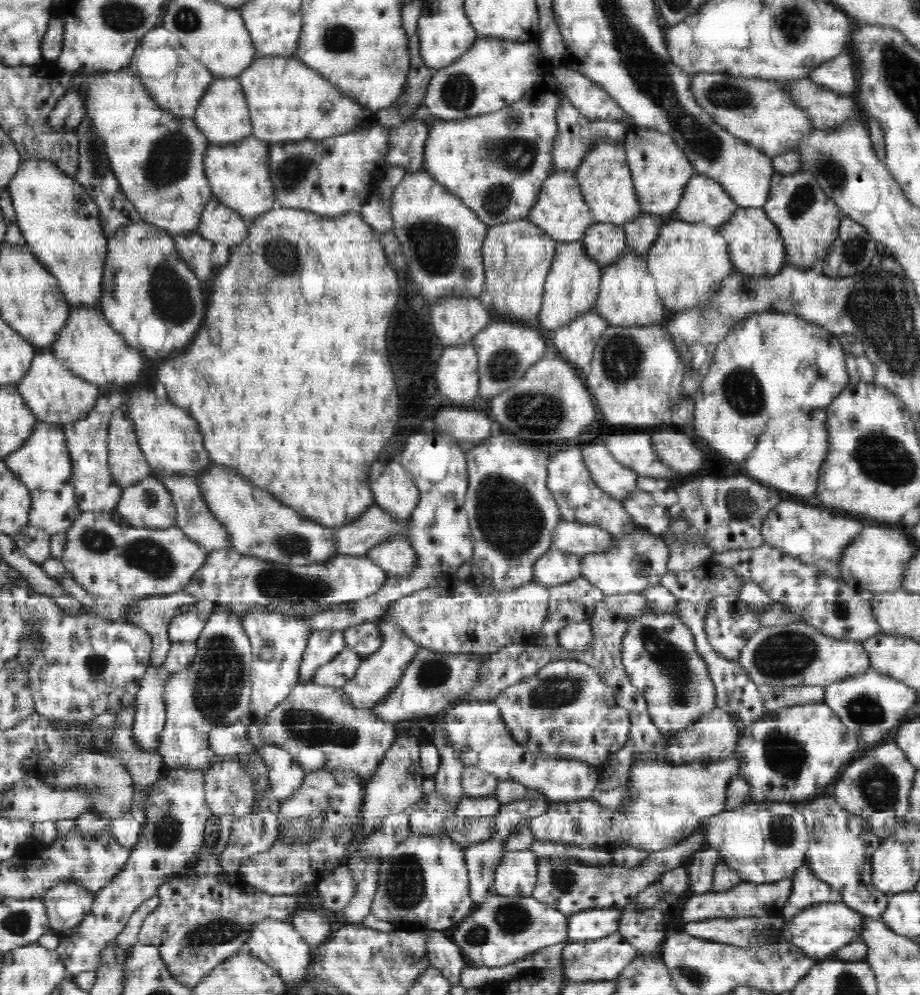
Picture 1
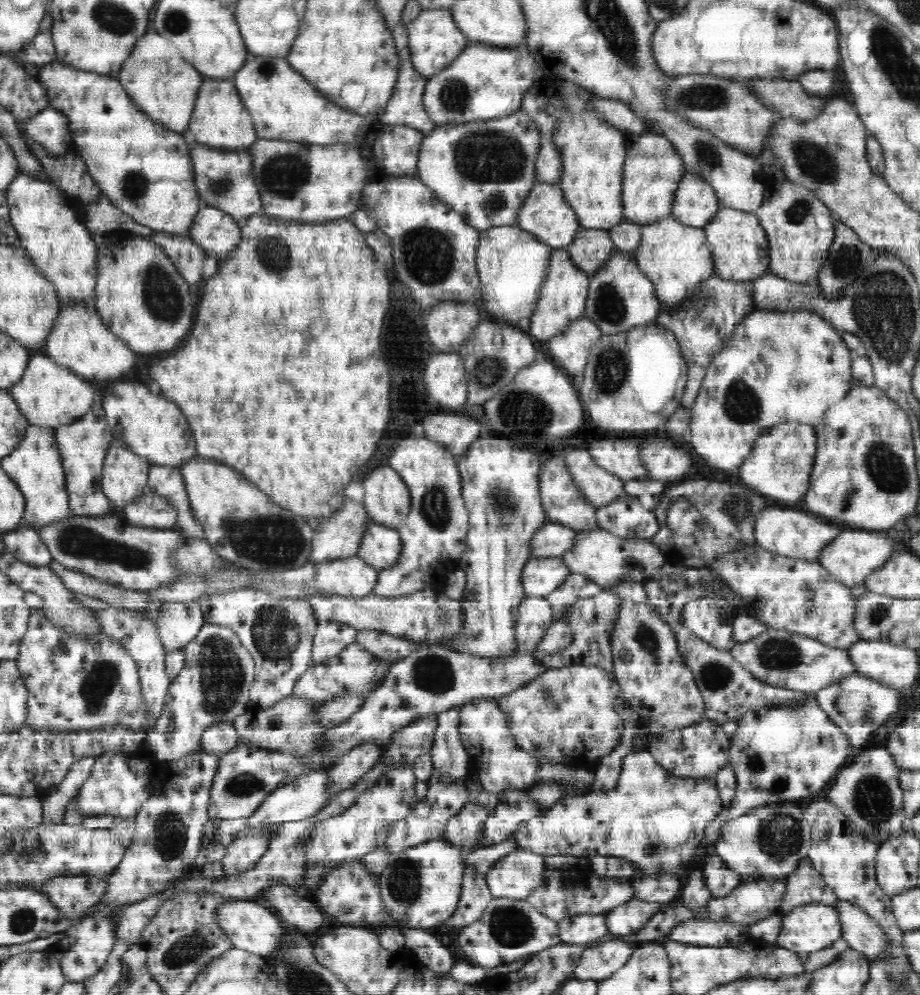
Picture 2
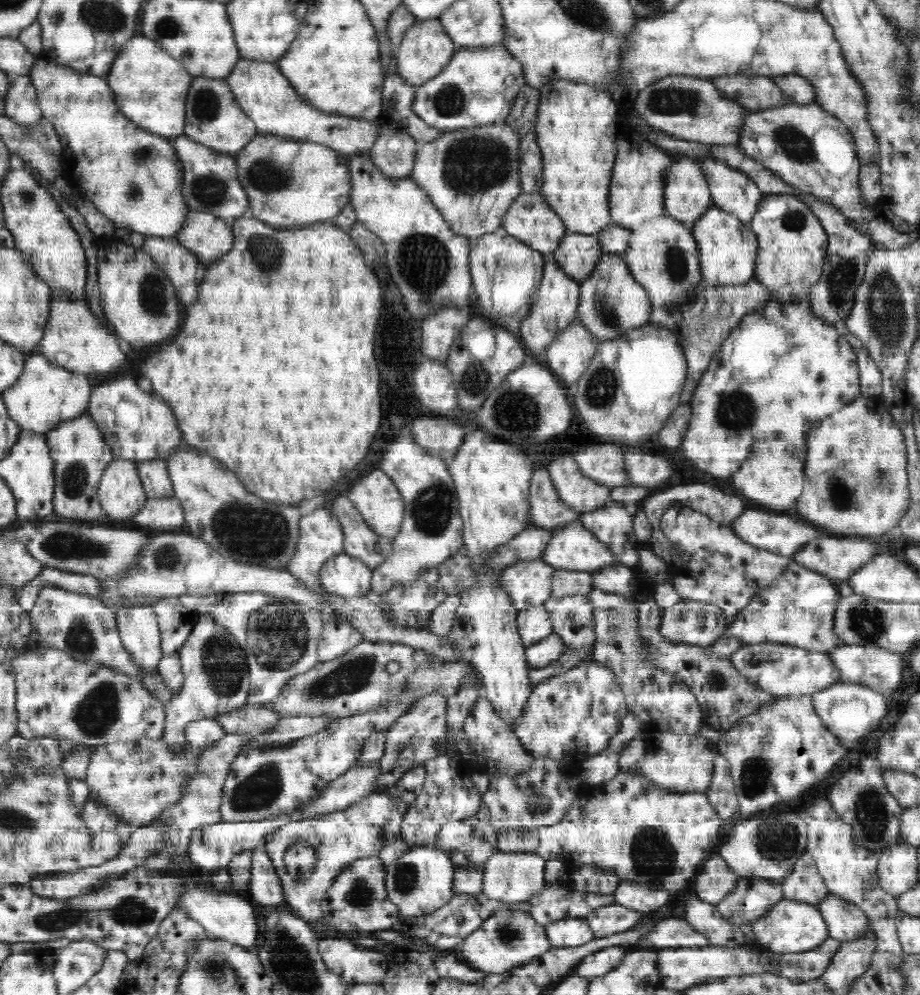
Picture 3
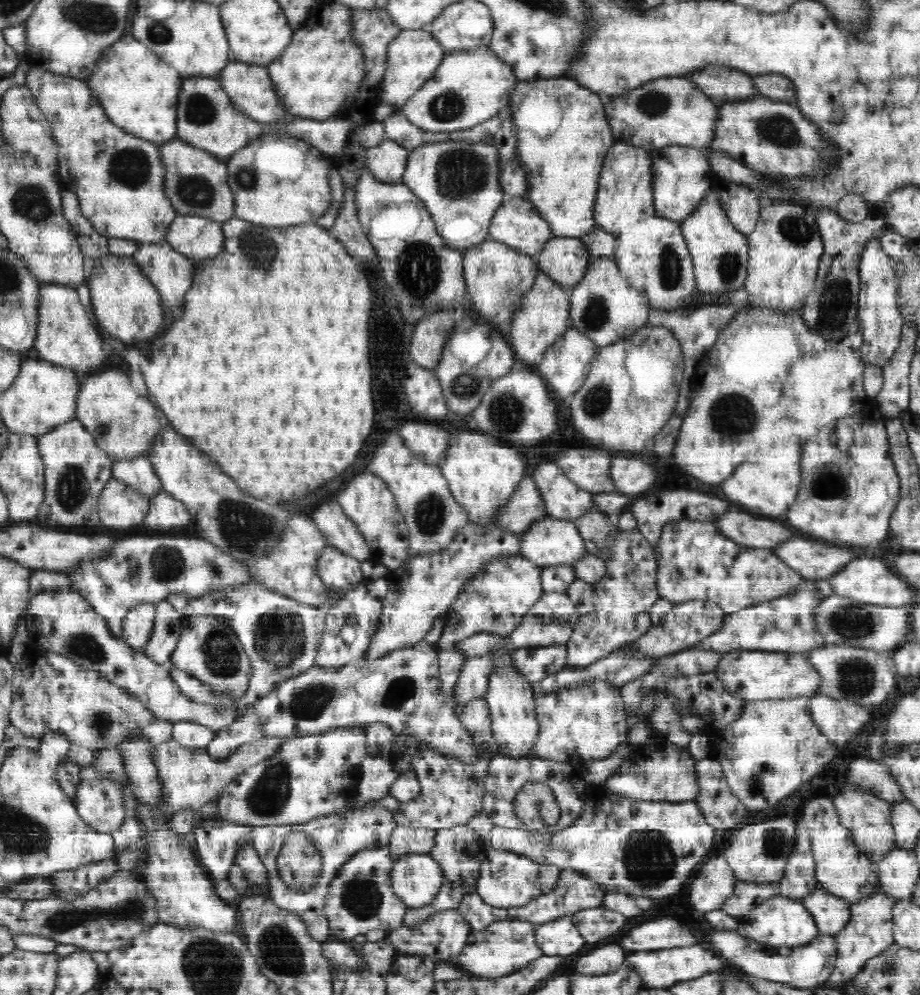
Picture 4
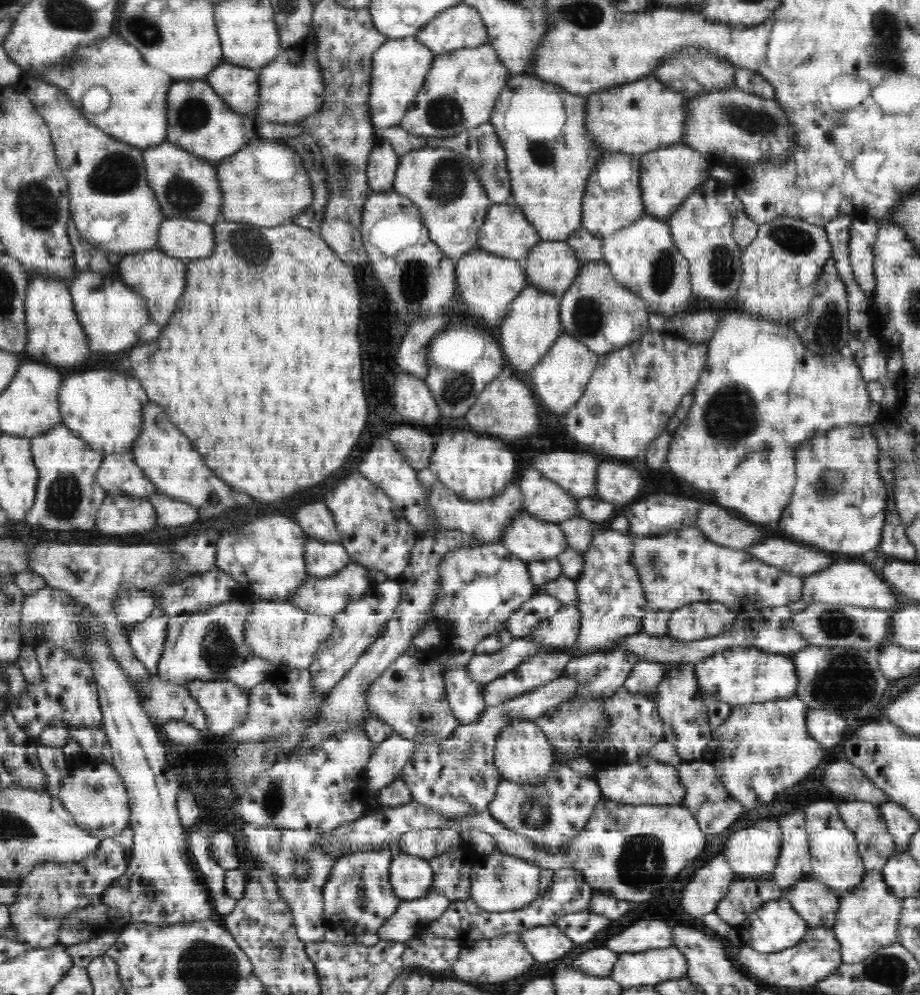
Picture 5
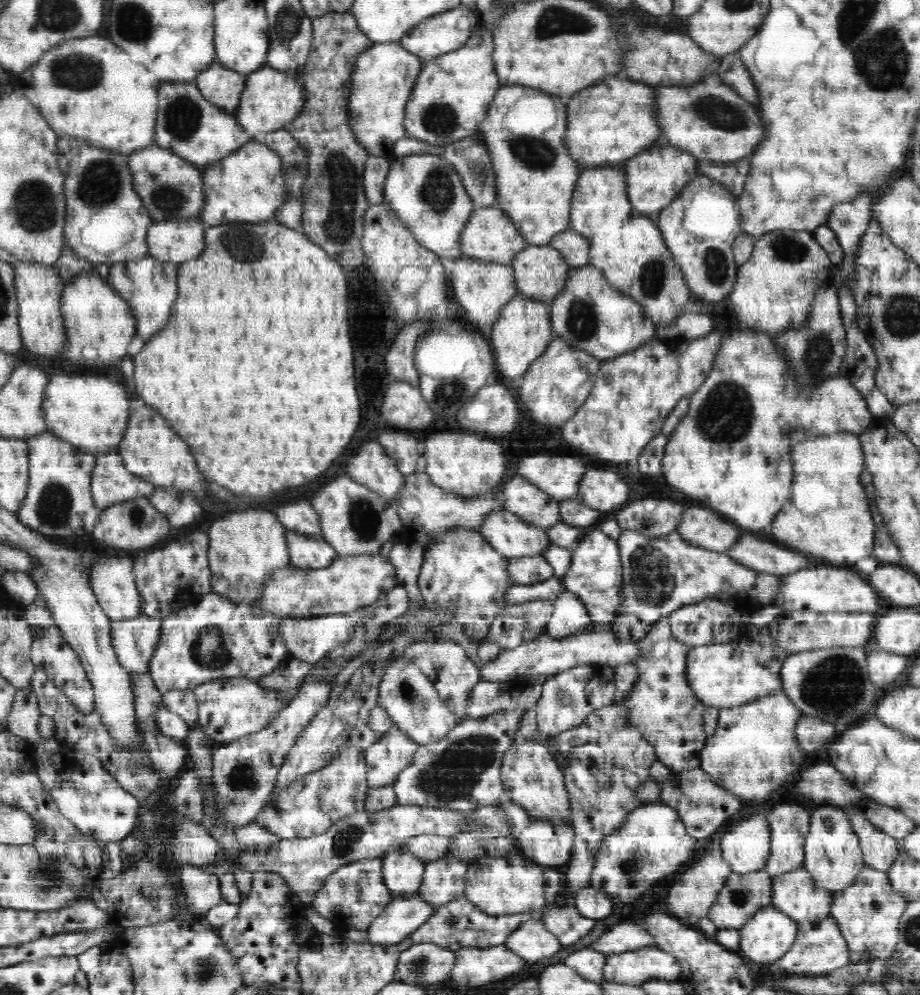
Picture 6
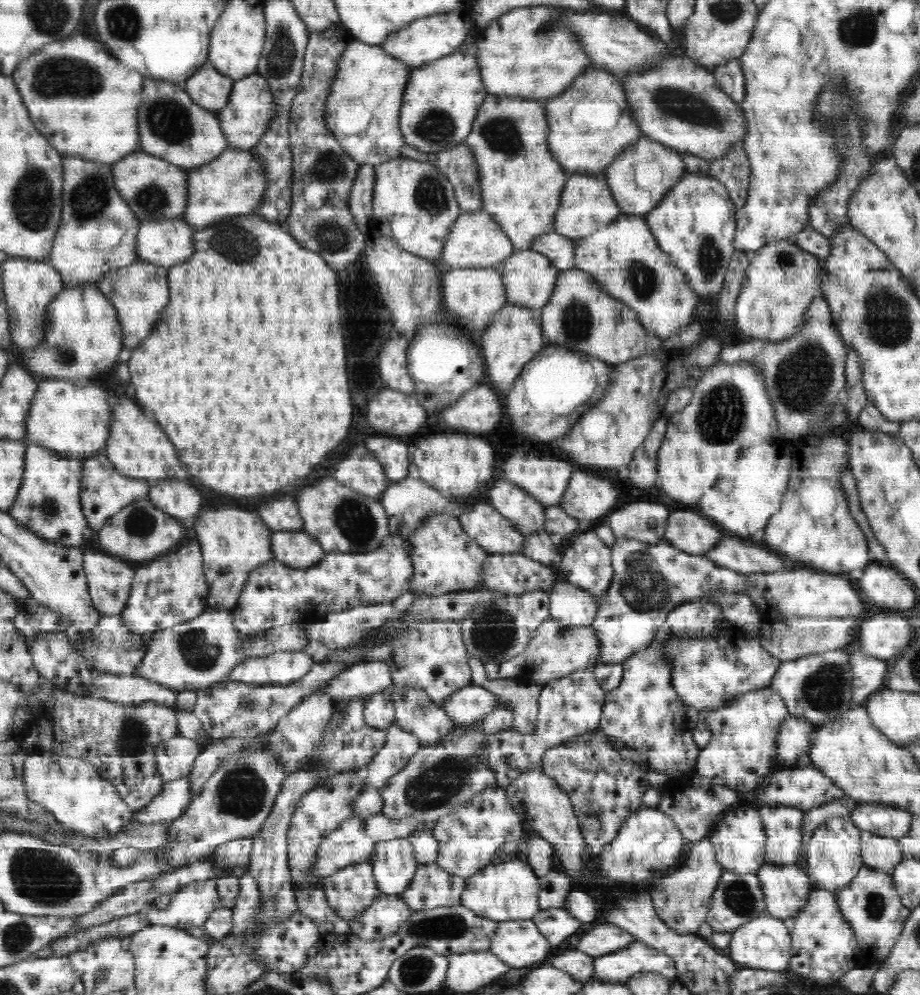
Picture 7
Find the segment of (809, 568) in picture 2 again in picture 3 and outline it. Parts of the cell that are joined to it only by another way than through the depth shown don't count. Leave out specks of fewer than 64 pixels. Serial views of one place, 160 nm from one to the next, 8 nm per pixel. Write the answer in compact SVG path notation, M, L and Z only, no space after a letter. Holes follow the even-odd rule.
M792 562L769 590L757 596L729 624L728 637L744 645L776 643L797 646L818 652L829 652L844 645L834 635L834 610L842 600L834 580Z

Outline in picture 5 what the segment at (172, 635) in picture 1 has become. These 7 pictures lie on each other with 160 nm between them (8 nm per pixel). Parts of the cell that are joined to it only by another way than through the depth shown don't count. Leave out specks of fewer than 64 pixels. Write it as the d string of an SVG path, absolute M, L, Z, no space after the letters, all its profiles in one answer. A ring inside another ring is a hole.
M158 606L146 621L140 622L134 628L128 628L128 644L136 659L142 662L151 674L157 673L158 662L164 652L169 618L164 609Z

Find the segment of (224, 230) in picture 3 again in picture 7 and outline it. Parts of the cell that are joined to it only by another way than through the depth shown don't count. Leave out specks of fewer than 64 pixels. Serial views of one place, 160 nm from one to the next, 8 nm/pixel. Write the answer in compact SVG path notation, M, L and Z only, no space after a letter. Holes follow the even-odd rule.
M180 217L141 222L136 235L137 258L164 267L184 262L194 252L194 231Z

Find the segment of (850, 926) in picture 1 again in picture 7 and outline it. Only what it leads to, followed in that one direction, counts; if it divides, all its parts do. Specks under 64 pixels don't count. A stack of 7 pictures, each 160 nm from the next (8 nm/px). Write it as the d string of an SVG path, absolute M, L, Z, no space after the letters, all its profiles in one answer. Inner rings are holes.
M766 912L748 924L731 931L729 948L725 951L733 962L741 967L764 969L771 971L789 971L792 958L791 925L782 918L774 918Z

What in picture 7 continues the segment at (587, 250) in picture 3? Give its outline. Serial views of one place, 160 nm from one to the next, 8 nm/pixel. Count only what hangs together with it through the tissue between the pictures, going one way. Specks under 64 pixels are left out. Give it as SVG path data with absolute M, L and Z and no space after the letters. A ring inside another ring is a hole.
M515 250L512 256L499 265L506 300L510 304L524 308L541 309L549 300L554 290L560 270L552 266L550 259L533 250Z

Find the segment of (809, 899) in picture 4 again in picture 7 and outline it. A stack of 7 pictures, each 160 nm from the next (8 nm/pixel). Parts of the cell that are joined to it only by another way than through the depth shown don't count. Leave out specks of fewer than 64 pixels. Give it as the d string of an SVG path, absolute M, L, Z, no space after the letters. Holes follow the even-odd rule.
M764 863L755 873L762 885L766 913L774 918L782 918L789 922L802 910L806 899L814 888L811 876L796 863L780 866Z

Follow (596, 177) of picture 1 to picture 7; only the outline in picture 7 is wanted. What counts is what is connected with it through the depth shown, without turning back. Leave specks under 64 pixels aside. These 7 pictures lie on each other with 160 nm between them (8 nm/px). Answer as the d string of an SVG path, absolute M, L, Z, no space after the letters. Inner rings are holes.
M488 95L478 108L478 114L472 124L471 134L463 141L473 152L478 167L479 193L482 199L481 209L494 216L495 221L509 236L515 250L530 248L530 242L541 234L553 232L553 216L559 207L561 192L566 184L562 165L552 156L548 148L546 134L546 107L544 99L512 98L511 96Z

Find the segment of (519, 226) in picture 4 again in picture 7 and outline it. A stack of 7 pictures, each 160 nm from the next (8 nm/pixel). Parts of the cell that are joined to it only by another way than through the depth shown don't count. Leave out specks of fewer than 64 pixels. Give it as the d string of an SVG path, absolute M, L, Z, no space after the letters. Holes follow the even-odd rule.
M484 209L461 213L445 237L446 242L438 258L451 269L499 267L515 251L509 236L495 221L494 216Z

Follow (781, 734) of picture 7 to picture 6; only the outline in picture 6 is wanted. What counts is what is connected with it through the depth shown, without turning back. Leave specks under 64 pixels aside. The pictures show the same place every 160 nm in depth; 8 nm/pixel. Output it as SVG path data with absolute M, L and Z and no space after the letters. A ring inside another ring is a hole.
M802 715L794 727L794 736L800 751L806 754L819 752L830 744L839 733L831 722L824 722L815 716Z

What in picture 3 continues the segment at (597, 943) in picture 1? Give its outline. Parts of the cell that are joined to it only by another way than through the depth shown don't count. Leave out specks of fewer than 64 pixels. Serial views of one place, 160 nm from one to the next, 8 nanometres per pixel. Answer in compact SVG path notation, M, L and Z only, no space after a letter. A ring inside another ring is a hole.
M609 946L590 953L579 962L574 974L587 979L602 977L614 970L622 962L628 951L624 946L622 948L620 946Z

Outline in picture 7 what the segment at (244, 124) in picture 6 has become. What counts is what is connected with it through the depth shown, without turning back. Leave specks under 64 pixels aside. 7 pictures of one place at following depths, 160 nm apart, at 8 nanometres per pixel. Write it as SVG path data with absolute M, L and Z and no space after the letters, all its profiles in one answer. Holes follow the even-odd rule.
M257 72L234 81L226 107L216 112L220 130L228 141L228 149L249 150L266 134L268 124L276 116L276 104L265 78Z

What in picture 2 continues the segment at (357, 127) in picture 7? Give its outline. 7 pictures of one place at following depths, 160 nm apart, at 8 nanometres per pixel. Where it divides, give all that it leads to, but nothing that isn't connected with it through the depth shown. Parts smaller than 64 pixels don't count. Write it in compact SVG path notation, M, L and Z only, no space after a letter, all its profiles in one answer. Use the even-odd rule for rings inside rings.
M450 8L423 10L407 27L410 60L413 67L424 77L446 68L470 42L467 36L456 26Z

